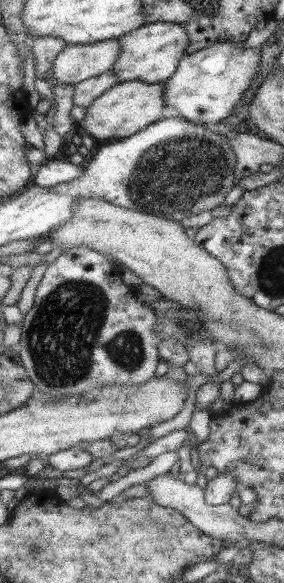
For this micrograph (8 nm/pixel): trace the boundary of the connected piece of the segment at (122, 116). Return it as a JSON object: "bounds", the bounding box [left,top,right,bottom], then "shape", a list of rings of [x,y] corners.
{"bounds":[80,80,165,140],"shape":[[[137,80],[117,83],[97,97],[97,100],[87,109],[87,117],[80,126],[87,134],[97,140],[125,139],[136,134],[149,124],[161,120],[162,112],[165,112],[163,83],[147,84]]]}

